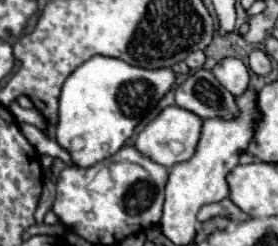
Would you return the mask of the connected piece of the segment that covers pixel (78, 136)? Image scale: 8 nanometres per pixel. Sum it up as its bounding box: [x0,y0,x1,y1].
[57,58,175,168]

